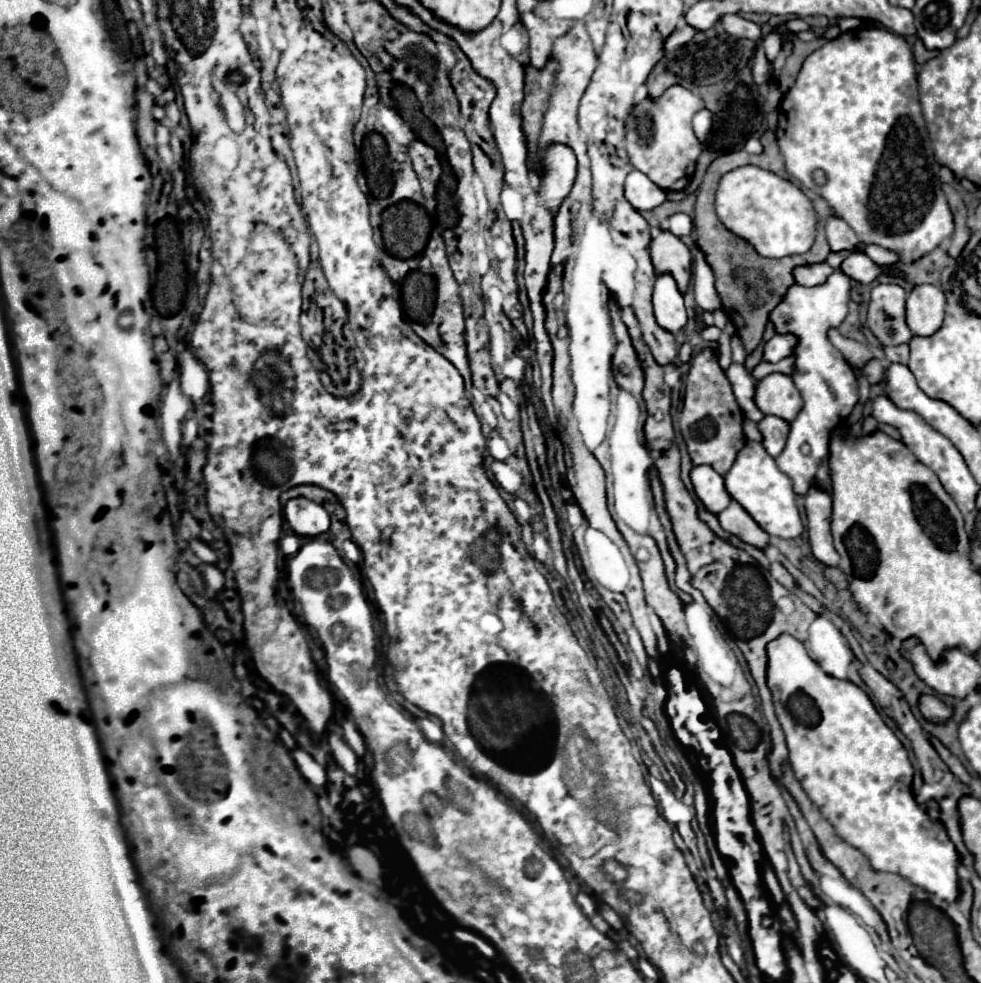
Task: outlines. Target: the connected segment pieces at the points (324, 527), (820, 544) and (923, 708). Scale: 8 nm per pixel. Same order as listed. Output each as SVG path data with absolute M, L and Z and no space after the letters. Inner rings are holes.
M292 498L284 506L284 518L290 528L304 538L314 538L328 532L330 515L322 504L316 504L308 498Z
M816 484L806 494L806 516L808 516L808 538L814 556L828 566L836 566L840 556L832 544L830 520L832 520L832 498L826 490Z
M922 696L920 698L920 712L928 720L934 720L934 722L936 720L946 720L950 716L950 708L942 700L938 700L934 696Z

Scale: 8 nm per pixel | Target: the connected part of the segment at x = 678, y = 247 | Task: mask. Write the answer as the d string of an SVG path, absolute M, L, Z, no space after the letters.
M662 230L650 242L650 256L652 256L654 270L658 274L670 272L674 276L674 280L678 282L678 288L682 292L686 292L686 286L692 276L692 272L690 272L692 254L690 254L688 246L672 232Z

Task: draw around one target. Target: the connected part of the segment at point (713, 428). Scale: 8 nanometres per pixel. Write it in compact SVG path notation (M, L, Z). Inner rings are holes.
M704 348L700 354L692 358L692 366L686 380L684 392L684 408L680 414L680 430L684 442L688 444L688 452L692 464L708 464L718 474L726 474L736 454L746 444L746 436L742 432L744 414L734 398L732 384L726 378L726 372L720 366L720 350L718 348Z

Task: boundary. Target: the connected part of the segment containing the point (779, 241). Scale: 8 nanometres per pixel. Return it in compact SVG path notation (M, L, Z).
M742 166L722 176L716 192L716 214L730 232L750 242L764 258L804 254L814 244L816 212L812 202L798 186L758 166Z

